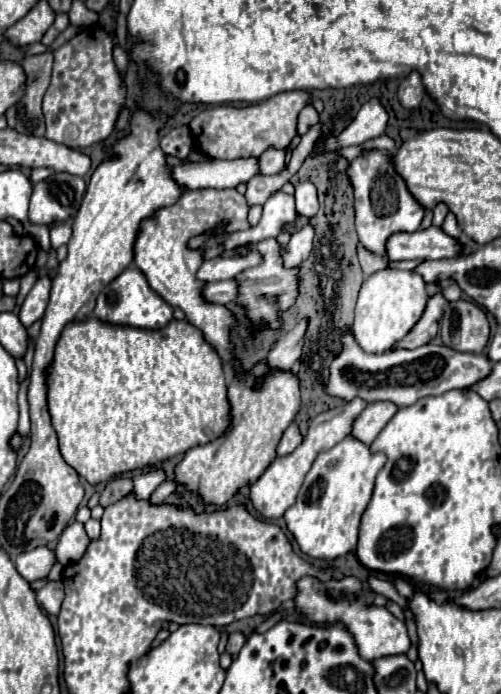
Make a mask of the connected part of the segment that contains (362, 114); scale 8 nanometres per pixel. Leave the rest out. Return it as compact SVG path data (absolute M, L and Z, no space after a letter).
M369 100L367 104L361 106L357 112L357 118L345 132L341 132L341 146L353 146L353 144L363 144L371 138L377 138L385 132L387 126L387 112L381 106L379 100Z

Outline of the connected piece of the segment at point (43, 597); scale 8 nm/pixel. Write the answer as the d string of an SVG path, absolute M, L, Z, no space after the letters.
M51 580L45 584L45 588L41 588L37 592L37 602L41 604L41 608L47 614L57 614L61 610L61 602L63 602L63 582L61 580Z

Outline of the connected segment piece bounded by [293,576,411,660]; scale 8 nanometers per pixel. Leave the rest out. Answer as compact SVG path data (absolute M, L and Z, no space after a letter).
M303 576L297 582L297 594L293 598L297 614L305 616L313 624L341 624L349 630L359 650L359 656L365 660L375 660L391 654L405 654L411 646L407 636L407 628L401 620L397 620L387 608L369 604L365 600L363 584L355 576L343 576L341 580L319 580L315 576Z

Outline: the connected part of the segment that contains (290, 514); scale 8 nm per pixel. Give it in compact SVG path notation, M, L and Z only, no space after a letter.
M351 436L317 456L305 476L295 504L283 516L287 530L293 534L303 554L319 560L335 560L355 550L359 522L371 500L373 484L383 464L383 454L373 454L369 446Z

